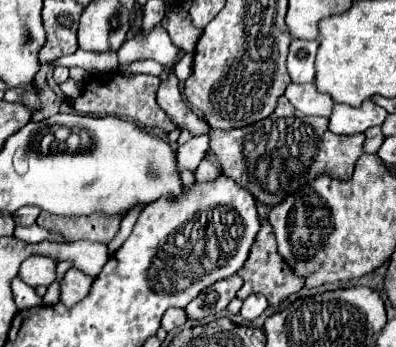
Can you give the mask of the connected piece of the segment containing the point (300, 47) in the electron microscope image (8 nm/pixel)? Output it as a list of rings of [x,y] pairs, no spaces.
[[[293,40],[287,58],[287,70],[293,82],[313,82],[315,80],[315,54],[319,44],[315,40]]]

